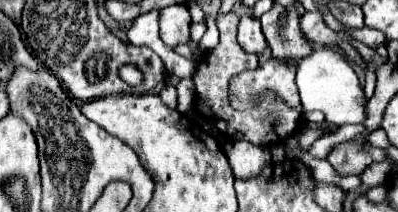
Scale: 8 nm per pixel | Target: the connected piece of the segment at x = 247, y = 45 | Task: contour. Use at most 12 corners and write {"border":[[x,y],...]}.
{"border":[[241,16],[239,44],[245,52],[261,54],[267,48],[261,22]]}

